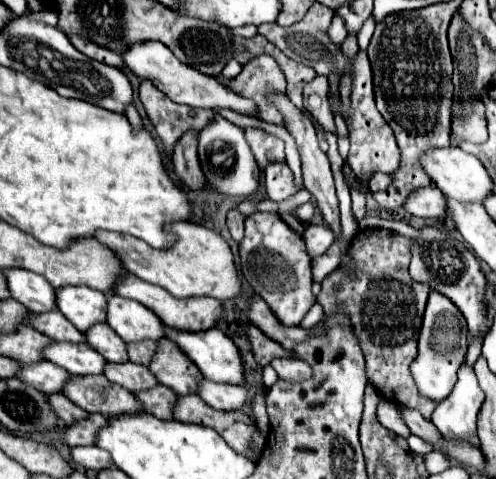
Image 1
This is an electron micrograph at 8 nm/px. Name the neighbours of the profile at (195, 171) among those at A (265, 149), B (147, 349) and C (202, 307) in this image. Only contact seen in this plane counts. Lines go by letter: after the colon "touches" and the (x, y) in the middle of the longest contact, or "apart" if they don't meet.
A: apart
B: apart
C: apart

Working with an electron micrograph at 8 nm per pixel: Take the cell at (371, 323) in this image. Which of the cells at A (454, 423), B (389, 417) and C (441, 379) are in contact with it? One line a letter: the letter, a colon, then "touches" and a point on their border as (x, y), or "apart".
A: touches (433, 410)
B: touches (390, 401)
C: touches (416, 355)

